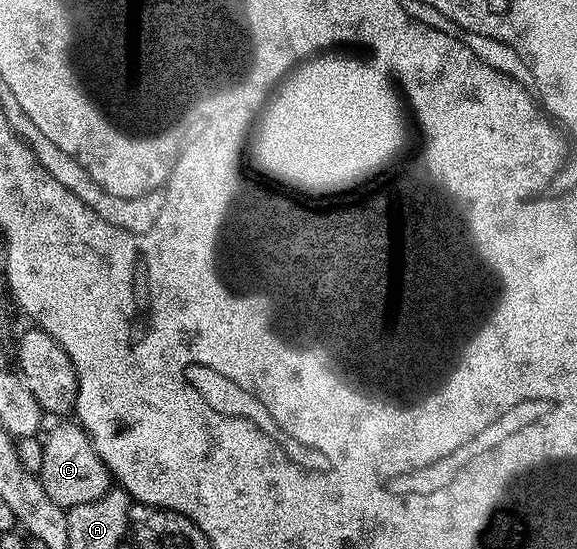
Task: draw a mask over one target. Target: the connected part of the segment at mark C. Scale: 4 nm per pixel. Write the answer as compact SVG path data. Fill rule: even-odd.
M74 421L55 423L58 424L50 432L49 430L45 432L42 444L44 465L40 478L44 493L56 506L63 509L96 501L112 487L112 476L109 469L104 465L104 461L100 461L83 427L79 427Z

